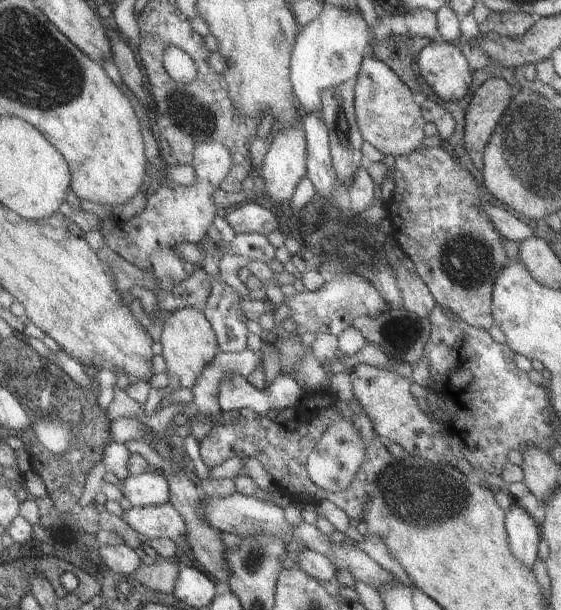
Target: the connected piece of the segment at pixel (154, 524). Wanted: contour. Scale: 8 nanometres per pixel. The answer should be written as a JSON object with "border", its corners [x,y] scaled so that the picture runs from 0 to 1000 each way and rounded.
{"border":[[[303,823],[235,831],[221,839],[217,852],[250,879],[264,882],[314,885],[332,875],[332,856]]]}

